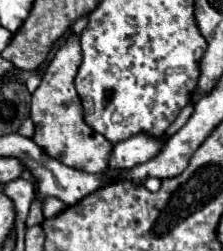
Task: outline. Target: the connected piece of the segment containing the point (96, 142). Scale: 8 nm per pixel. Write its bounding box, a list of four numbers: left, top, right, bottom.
[31,33,113,173]

